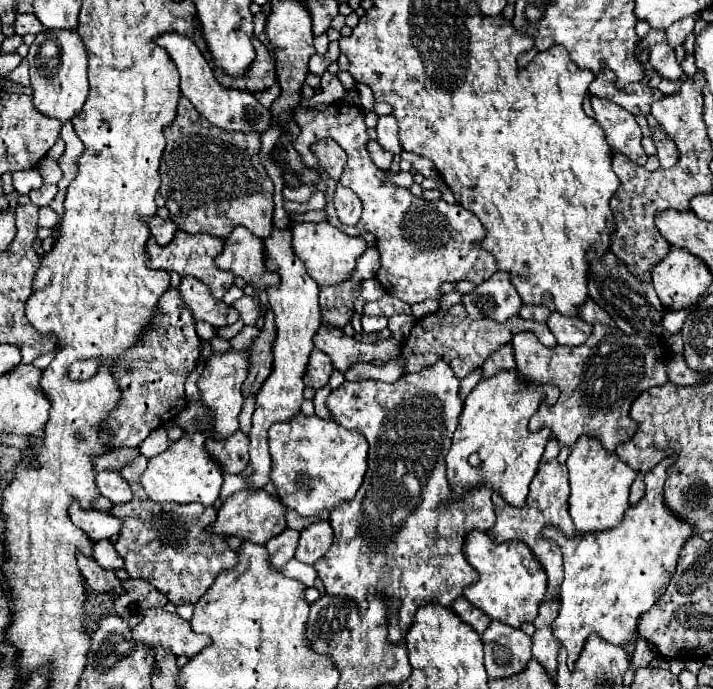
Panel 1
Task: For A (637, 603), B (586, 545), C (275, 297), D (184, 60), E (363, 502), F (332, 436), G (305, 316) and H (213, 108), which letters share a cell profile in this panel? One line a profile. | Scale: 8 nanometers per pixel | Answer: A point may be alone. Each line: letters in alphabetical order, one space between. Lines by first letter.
A B
C G
D H
E
F

